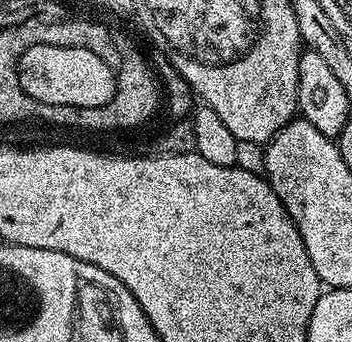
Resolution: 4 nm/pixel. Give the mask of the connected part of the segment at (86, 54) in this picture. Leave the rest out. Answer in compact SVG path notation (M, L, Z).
M33 45L18 61L18 79L39 104L70 105L76 109L103 107L115 95L117 75L99 53L70 45Z

